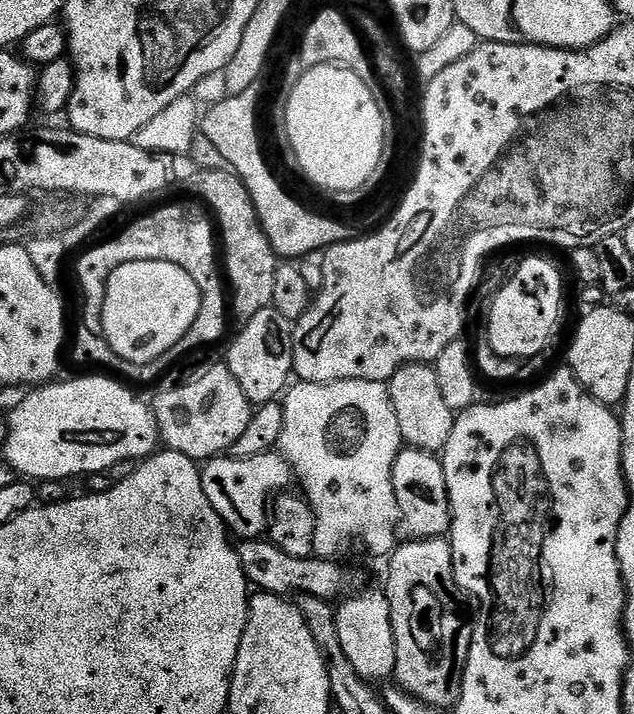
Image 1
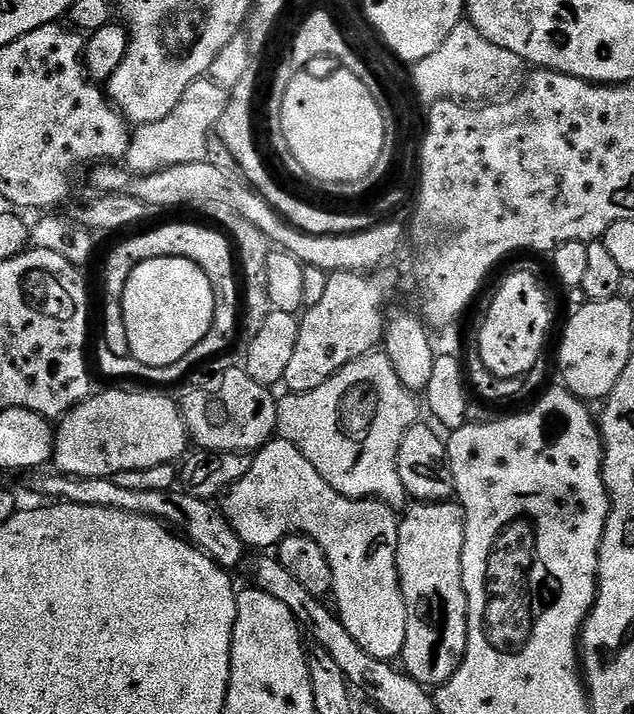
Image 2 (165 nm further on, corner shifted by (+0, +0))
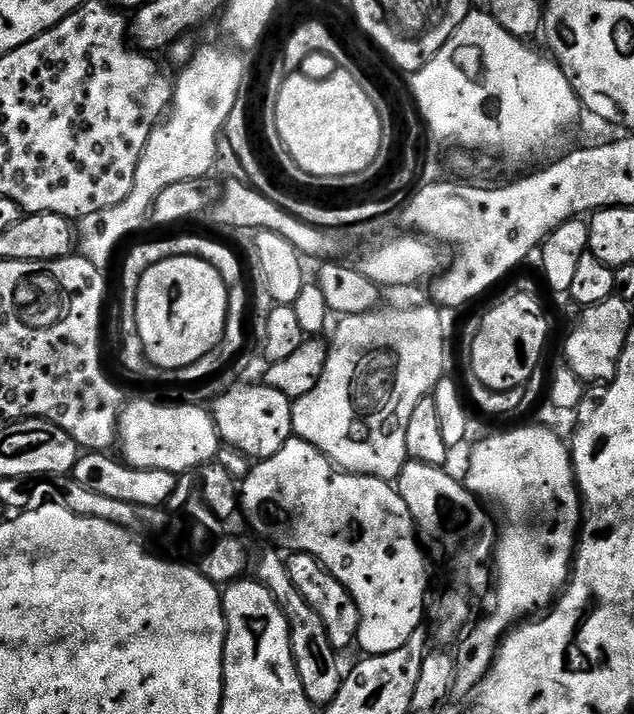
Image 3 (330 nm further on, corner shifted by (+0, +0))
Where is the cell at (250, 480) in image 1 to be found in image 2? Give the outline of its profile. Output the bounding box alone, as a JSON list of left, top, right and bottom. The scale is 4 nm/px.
[222,438,408,662]

